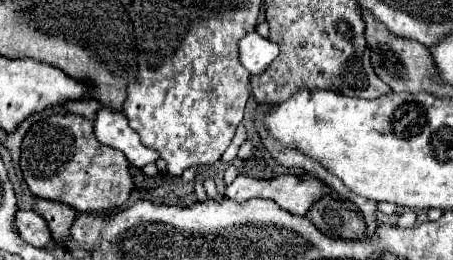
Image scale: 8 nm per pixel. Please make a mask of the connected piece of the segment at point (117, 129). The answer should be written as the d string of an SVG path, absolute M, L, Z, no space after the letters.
M101 107L93 119L93 133L101 145L121 151L133 167L141 169L159 159L157 151L141 145L139 135L129 127L127 117L121 111Z

